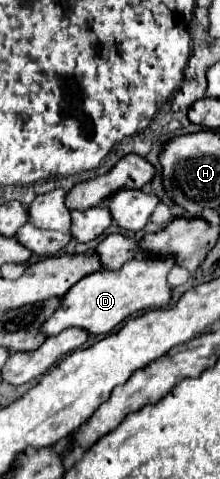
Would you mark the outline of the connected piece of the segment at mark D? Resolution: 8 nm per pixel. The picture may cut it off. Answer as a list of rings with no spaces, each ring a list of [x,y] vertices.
[[[141,257],[131,259],[117,271],[95,271],[83,277],[65,293],[57,311],[41,325],[41,333],[45,333],[45,337],[53,337],[63,329],[77,327],[87,331],[89,337],[99,337],[111,333],[121,321],[137,311],[167,307],[171,301],[167,273],[173,265],[173,257]]]

